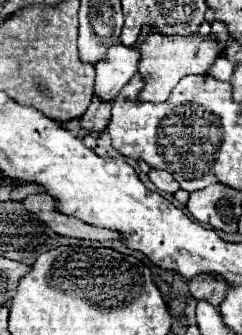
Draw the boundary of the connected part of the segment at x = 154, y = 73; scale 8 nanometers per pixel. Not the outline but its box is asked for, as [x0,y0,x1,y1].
[138,26,220,102]

